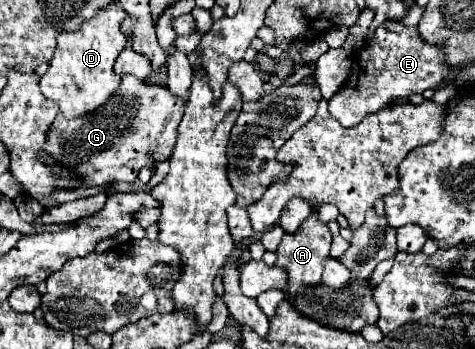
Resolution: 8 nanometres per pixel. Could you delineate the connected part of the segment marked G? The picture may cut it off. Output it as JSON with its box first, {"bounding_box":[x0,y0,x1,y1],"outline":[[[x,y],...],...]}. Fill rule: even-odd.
{"bounding_box":[47,78,185,188],"outline":[[[121,78],[119,90],[107,104],[99,106],[95,114],[83,118],[63,118],[59,114],[47,130],[47,152],[55,164],[67,168],[81,180],[83,188],[109,184],[115,180],[135,182],[141,168],[149,168],[151,160],[157,164],[169,160],[177,140],[177,126],[183,118],[185,102],[175,98],[165,84],[147,82],[139,78]]]}

